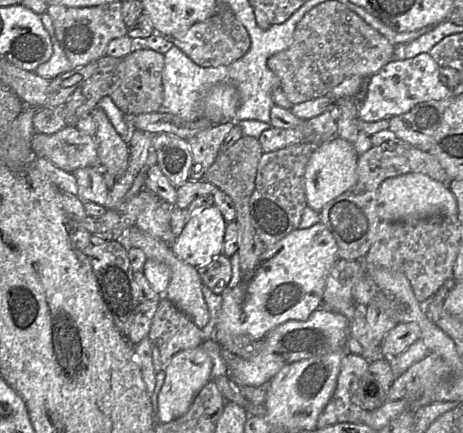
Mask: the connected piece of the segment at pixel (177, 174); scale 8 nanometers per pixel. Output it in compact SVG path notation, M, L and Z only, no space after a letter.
M171 133L154 134L152 140L157 155L156 165L170 183L179 188L190 179L193 155L187 140Z

